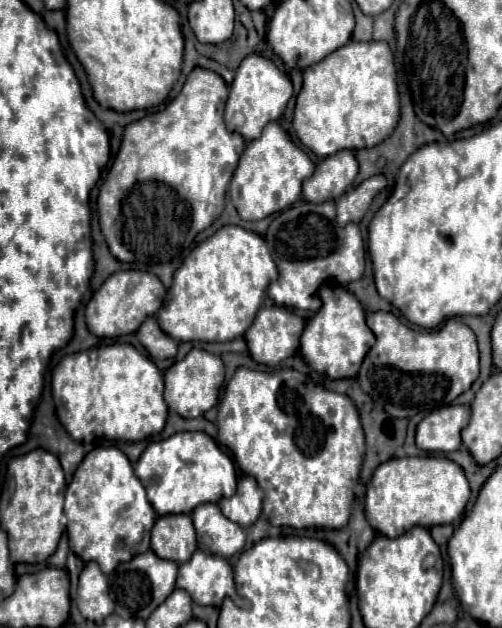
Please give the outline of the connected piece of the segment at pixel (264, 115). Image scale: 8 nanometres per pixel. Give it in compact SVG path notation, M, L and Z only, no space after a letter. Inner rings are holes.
M249 55L241 61L241 65L235 71L235 79L229 87L229 99L225 107L225 123L229 131L239 133L243 139L253 141L261 135L263 127L269 121L277 121L283 111L287 101L293 95L293 85L287 75L283 75L273 61L261 57L261 55Z

